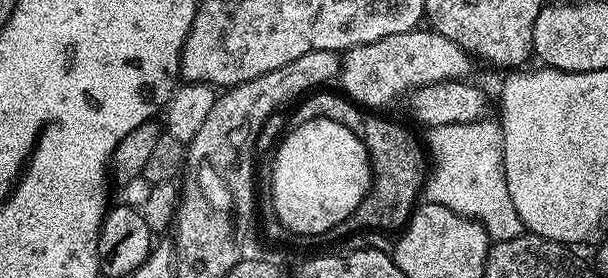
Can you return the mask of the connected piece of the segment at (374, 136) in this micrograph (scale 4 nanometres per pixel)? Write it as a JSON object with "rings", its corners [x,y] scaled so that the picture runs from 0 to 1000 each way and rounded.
{"rings":[[[513,327],[492,367],[493,421],[512,428],[549,428],[549,442],[563,442],[563,457],[579,464],[594,489],[604,529],[605,568],[612,586],[610,680],[599,705],[595,730],[582,755],[577,781],[553,806],[548,824],[528,842],[528,871],[543,874],[566,856],[569,845],[592,824],[651,824],[660,827],[678,773],[688,730],[696,662],[702,640],[704,572],[696,518],[664,450],[635,428],[615,406],[595,410],[594,381],[571,345],[539,327]]]}

